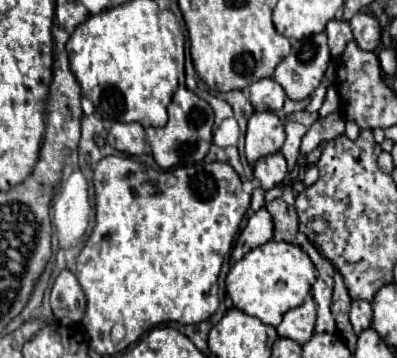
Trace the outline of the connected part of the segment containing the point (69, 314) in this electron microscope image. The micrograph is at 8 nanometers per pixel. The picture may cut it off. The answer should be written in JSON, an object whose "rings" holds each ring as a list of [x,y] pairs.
{"rings":[[[63,270],[57,276],[51,288],[49,304],[51,304],[55,318],[61,324],[71,326],[71,324],[81,322],[83,310],[85,310],[85,294],[77,282],[77,276],[71,270]]]}

